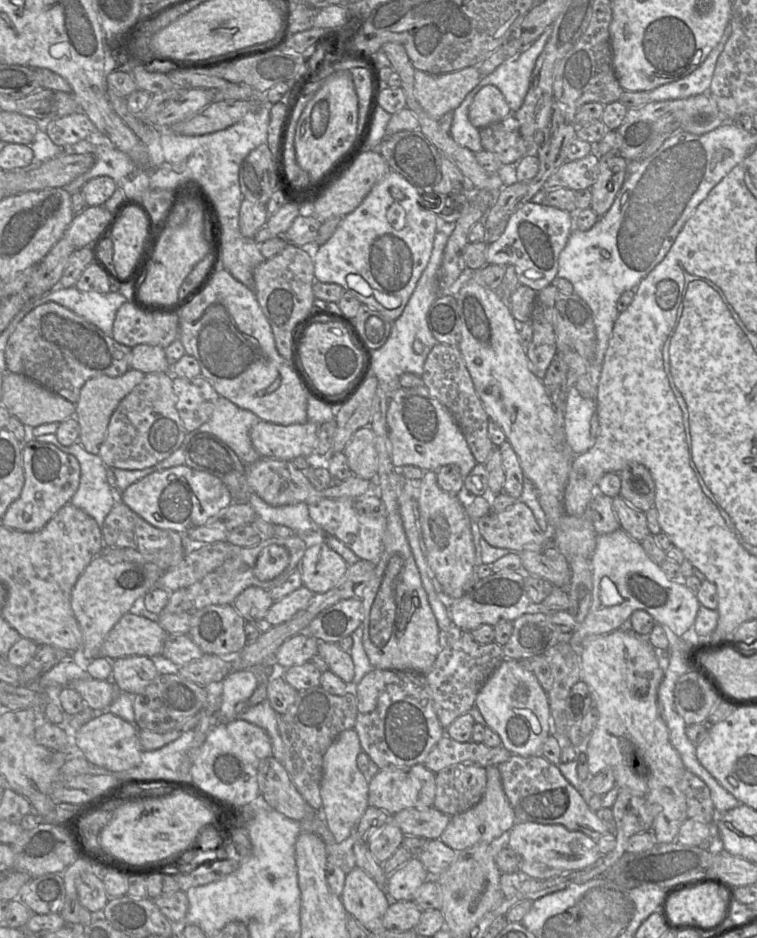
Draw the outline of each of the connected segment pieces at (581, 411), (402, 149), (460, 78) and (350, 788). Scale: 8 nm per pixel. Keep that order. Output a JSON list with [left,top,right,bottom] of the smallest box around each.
[[564,386,595,455],[378,130,442,203],[415,66,482,121],[320,728,369,843]]

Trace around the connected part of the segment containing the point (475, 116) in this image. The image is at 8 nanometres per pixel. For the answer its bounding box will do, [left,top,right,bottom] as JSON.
[468,85,512,129]

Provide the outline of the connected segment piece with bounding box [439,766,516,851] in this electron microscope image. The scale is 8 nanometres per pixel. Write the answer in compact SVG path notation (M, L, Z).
M488 766L485 770L487 784L482 799L471 809L451 816L439 837L440 841L455 851L463 851L479 843L490 843L495 839L504 839L516 823L515 813L504 793L497 766Z

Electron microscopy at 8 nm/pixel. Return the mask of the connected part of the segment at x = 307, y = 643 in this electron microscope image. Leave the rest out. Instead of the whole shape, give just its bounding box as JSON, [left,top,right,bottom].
[274,632,319,668]

